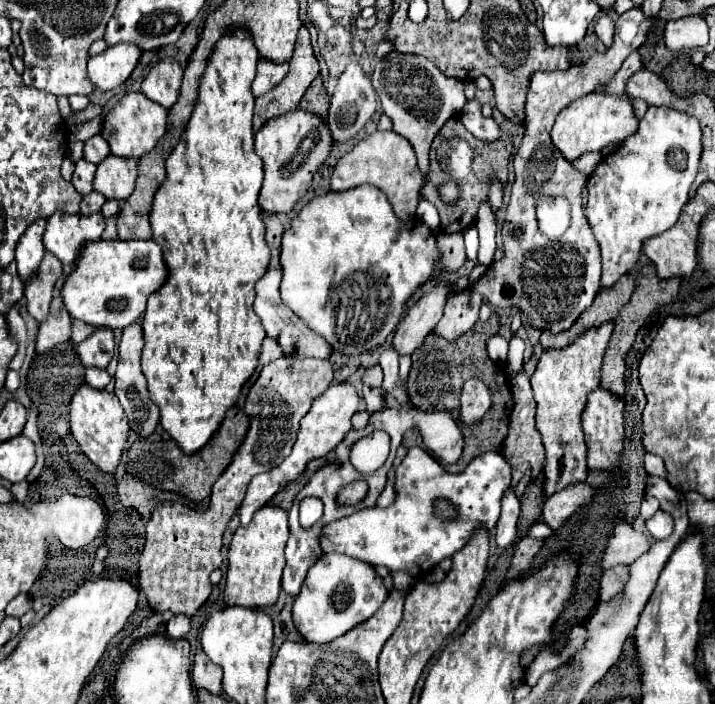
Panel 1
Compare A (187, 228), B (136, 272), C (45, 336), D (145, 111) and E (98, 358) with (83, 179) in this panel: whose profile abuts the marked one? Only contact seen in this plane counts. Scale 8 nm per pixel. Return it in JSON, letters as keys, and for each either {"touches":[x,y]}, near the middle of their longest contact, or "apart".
{"A":"apart","B":"apart","C":"apart","D":"apart","E":"apart"}

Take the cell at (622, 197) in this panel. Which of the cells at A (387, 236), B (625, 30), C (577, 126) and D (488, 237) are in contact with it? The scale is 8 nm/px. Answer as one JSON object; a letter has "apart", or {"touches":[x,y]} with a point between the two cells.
{"A":"apart","B":{"touches":[597,245]},"C":{"touches":[632,133]},"D":"apart"}

